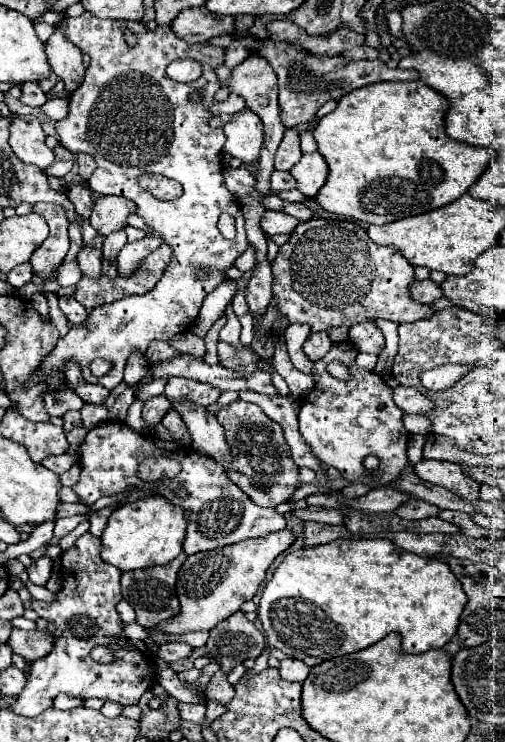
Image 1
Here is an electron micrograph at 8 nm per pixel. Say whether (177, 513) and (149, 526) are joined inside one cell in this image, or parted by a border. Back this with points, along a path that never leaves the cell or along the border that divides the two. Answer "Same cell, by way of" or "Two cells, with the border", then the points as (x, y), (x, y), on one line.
Same cell, by way of (165, 522)

